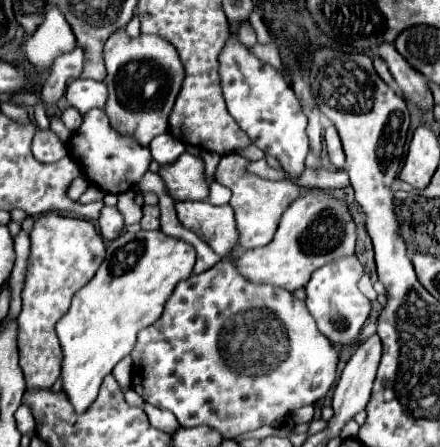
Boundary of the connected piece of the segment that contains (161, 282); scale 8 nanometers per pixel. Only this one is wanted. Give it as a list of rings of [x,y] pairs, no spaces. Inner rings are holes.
[[[163,231],[123,233],[107,243],[107,257],[97,275],[75,293],[71,309],[55,327],[63,349],[63,393],[77,415],[95,401],[103,379],[113,367],[133,351],[137,333],[161,317],[175,285],[191,275],[193,265],[195,249],[185,241],[167,237]]]

